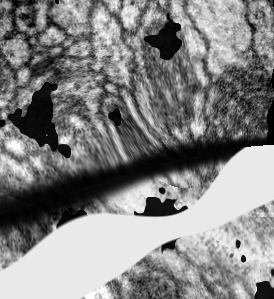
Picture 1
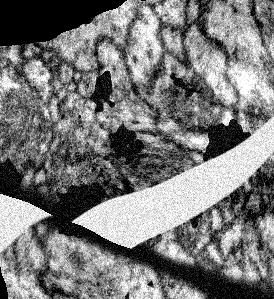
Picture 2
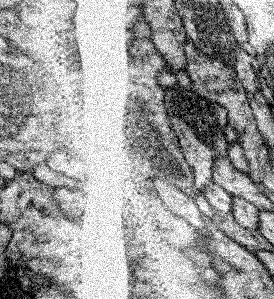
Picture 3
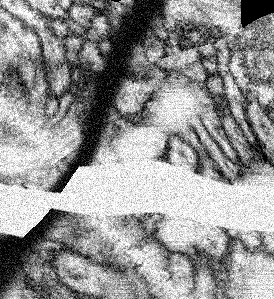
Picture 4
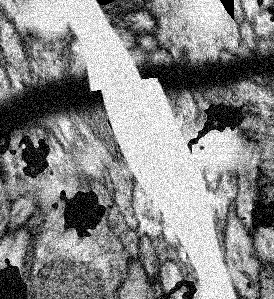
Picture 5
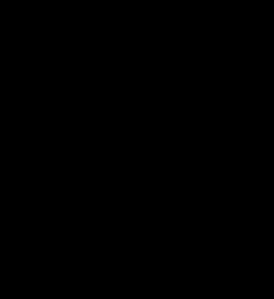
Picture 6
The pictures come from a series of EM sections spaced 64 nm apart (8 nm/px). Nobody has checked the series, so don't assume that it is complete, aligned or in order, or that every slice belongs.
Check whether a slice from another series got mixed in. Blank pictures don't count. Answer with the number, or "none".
none

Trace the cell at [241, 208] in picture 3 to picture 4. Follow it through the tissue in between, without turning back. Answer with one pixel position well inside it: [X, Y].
[182, 158]

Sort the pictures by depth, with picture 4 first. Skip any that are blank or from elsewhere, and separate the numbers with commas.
4, 3, 1, 2, 5

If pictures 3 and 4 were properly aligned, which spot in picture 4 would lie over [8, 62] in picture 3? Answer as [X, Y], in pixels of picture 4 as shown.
[13, 47]

